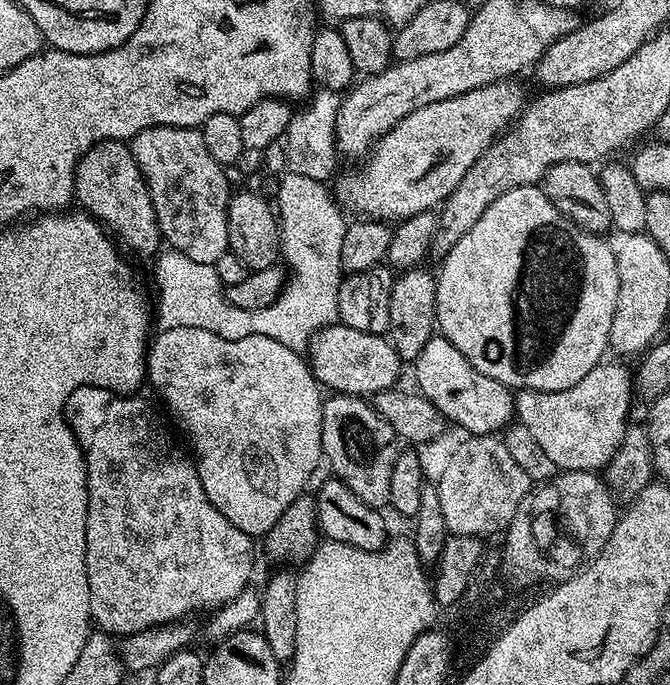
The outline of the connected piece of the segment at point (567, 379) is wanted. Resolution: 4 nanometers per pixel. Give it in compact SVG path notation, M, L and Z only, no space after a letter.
M527 184L521 188L512 188L502 198L498 198L470 226L470 234L462 234L462 238L450 249L448 255L443 257L444 264L436 276L436 323L439 335L449 340L462 354L466 354L475 368L482 374L502 382L509 390L528 389L530 391L558 391L568 390L576 382L594 370L597 364L605 359L604 351L609 351L608 339L610 338L610 326L614 319L614 310L618 305L618 267L615 255L612 253L612 245L608 240L604 241L603 235L587 232L585 228L578 227L564 217L550 202L543 187Z

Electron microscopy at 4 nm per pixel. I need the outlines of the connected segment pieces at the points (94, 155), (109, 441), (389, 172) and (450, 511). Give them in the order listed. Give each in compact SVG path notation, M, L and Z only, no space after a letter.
M103 140L80 156L72 190L75 203L95 220L99 220L121 249L129 248L149 258L161 251L162 239L150 190L138 170L131 147L125 141Z
M82 386L78 390L74 390L74 394L70 394L68 399L68 406L66 409L66 419L69 424L72 425L72 432L75 434L76 439L81 442L86 442L86 451L84 454L84 465L88 471L88 517L86 518L86 574L88 575L88 585L90 586L90 614L92 615L91 623L95 625L99 631L107 632L113 637L119 638L122 636L129 636L134 634L138 630L146 630L147 628L153 628L159 624L173 624L176 620L183 620L191 617L191 612L204 612L209 610L215 610L222 607L224 604L230 602L240 591L249 587L250 581L248 580L252 576L252 544L254 544L253 537L248 536L242 530L238 530L238 526L234 526L229 522L223 514L220 513L210 502L210 498L206 498L206 490L202 490L202 482L198 478L196 473L196 465L193 457L189 455L183 447L179 448L178 445L172 441L172 436L168 433L166 425L160 421L160 416L147 404L144 400L139 400L139 395L136 394L117 394L106 390L105 388L99 388L98 386Z
M509 78L499 80L493 84L482 86L478 90L470 90L466 94L458 94L454 98L446 98L442 102L430 102L426 106L422 106L418 110L414 110L410 114L406 114L406 118L402 118L402 122L398 122L387 134L380 137L376 141L370 155L363 161L364 164L360 168L360 178L356 176L348 177L340 188L339 199L343 200L354 210L360 212L359 215L368 217L369 219L378 219L385 222L399 222L406 217L412 217L414 214L426 212L443 203L443 200L450 195L458 186L466 174L466 170L470 170L470 166L474 166L474 162L478 162L478 158L482 158L482 154L486 149L496 141L497 136L508 129L508 125L524 111L526 107L526 99L524 100L524 88L515 79Z
M495 435L465 437L436 485L448 532L455 536L481 538L503 533L522 498L532 489L529 475L523 473L511 457L503 439Z

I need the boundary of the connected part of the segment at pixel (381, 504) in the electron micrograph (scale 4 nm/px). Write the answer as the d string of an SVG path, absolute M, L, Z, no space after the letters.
M332 394L323 401L322 404L322 446L323 455L326 457L326 464L333 468L335 479L350 486L366 506L387 509L390 505L390 474L394 474L394 462L398 455L398 437L396 431L390 426L378 410L372 408L367 399L359 396L346 396L343 394Z

